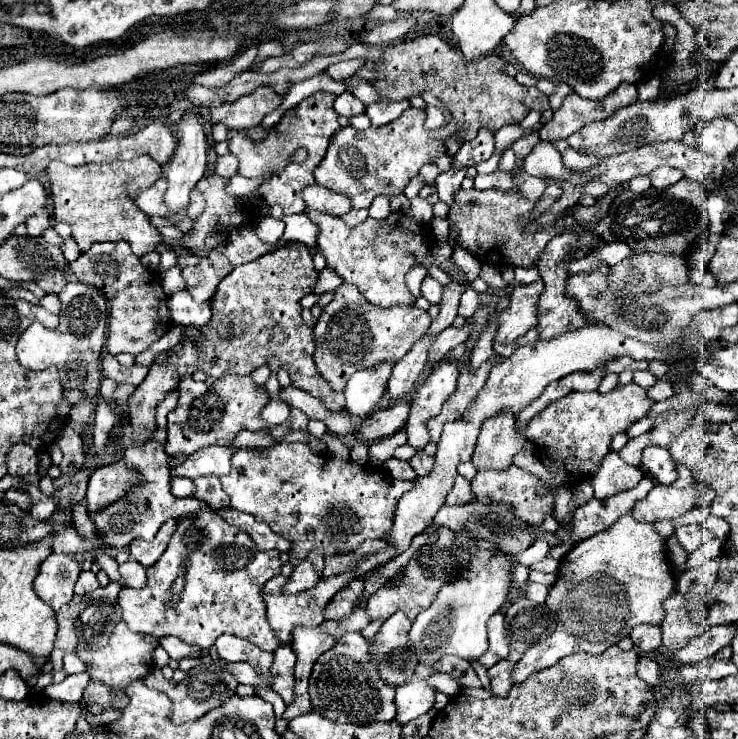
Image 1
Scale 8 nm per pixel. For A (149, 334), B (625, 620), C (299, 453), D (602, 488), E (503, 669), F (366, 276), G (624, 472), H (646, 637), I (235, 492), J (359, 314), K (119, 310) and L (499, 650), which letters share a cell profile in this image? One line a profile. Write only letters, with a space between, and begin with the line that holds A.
A K
B
C I
D G
E
F
H
J
L

